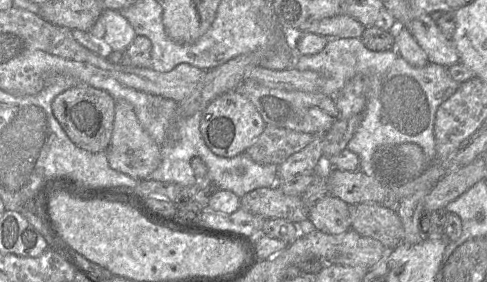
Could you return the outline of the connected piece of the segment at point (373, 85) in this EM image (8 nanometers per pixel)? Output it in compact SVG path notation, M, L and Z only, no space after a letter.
M331 38L324 49L313 55L295 55L293 67L298 70L311 70L320 73L325 78L322 93L335 97L354 76L362 74L368 77L368 95L366 110L361 124L347 145L347 149L356 153L360 159L360 170L369 175L375 175L373 162L374 152L380 146L397 146L403 143L419 145L428 162L435 157L434 122L438 107L453 95L460 83L448 73L447 67L429 62L423 67L409 64L397 51L372 51L368 49L361 38Z

